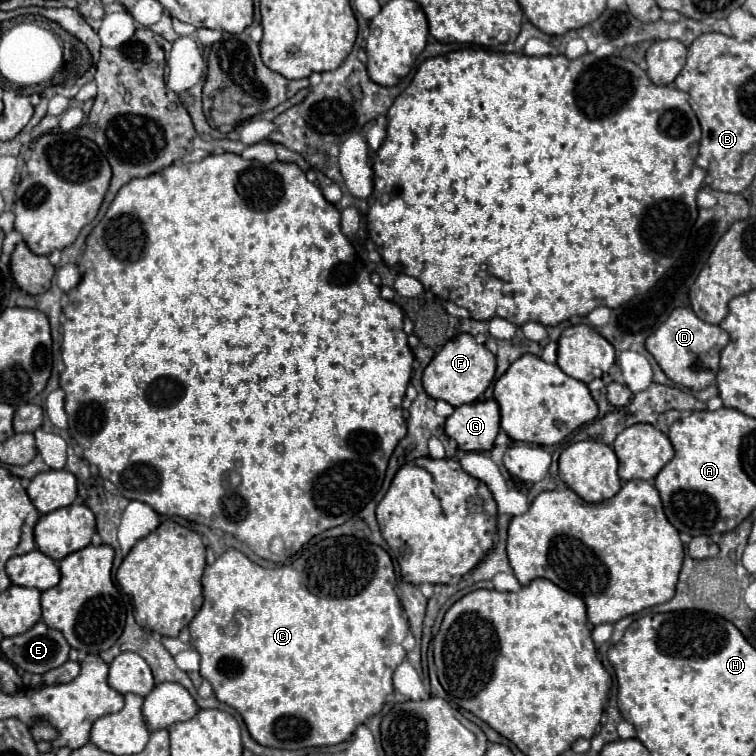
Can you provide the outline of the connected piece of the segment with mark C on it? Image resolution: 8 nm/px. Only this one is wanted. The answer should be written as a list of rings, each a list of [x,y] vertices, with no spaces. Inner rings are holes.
[[[316,537],[302,549],[302,553],[290,565],[280,565],[274,569],[264,569],[252,563],[238,549],[228,549],[212,565],[204,569],[204,575],[202,575],[204,605],[188,625],[190,637],[192,637],[190,641],[194,649],[200,653],[200,675],[212,683],[214,695],[218,697],[218,701],[234,707],[242,715],[250,735],[260,745],[278,747],[278,749],[338,745],[350,739],[354,729],[362,725],[368,717],[380,713],[382,705],[386,703],[386,697],[394,693],[392,673],[406,657],[402,641],[408,633],[408,621],[402,617],[402,605],[394,591],[394,583],[396,583],[396,575],[394,575],[394,565],[390,555],[382,547],[356,537]]]

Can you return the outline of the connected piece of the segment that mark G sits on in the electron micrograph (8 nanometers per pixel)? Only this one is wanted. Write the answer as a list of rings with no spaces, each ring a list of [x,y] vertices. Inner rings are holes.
[[[494,399],[474,401],[468,405],[460,405],[454,413],[446,419],[446,435],[452,437],[462,451],[490,451],[494,447],[496,435],[500,431],[500,409]]]

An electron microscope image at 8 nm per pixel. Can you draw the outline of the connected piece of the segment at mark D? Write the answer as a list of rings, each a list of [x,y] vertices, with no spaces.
[[[678,307],[670,313],[670,317],[646,339],[646,349],[658,361],[662,371],[674,383],[680,383],[692,391],[702,391],[710,383],[714,383],[720,363],[720,351],[730,341],[728,333],[718,325],[710,325],[696,317],[690,307]]]

